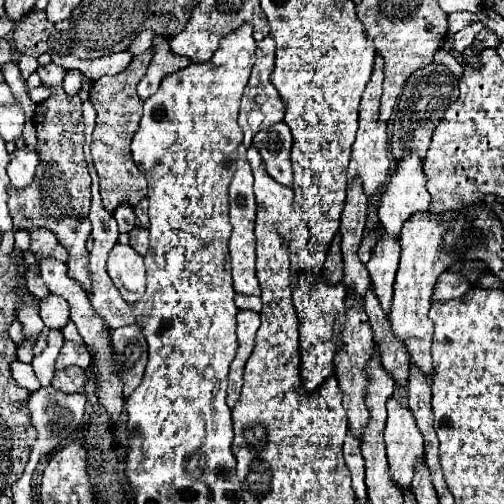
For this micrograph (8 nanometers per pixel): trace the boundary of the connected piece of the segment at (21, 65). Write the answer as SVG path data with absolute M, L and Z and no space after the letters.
M21 55L21 59L19 59L17 65L25 81L27 81L28 77L39 67L37 59L33 59L33 57L29 57L29 55Z

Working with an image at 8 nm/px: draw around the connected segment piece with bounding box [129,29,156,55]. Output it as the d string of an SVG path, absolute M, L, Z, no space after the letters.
M145 29L137 35L137 41L133 41L133 43L131 43L129 51L131 51L133 55L147 51L147 49L152 46L152 41L155 35L156 33L152 29Z

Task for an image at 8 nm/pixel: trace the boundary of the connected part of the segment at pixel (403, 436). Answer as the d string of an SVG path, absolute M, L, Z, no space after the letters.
M391 397L387 411L389 417L385 423L385 445L389 475L401 489L411 489L415 467L425 461L423 435L405 403Z

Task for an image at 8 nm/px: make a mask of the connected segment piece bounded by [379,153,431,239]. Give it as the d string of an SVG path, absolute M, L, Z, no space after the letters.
M409 153L397 165L393 179L389 179L389 183L385 185L385 191L383 191L383 197L381 197L381 207L379 207L379 221L381 221L381 225L383 225L383 229L389 237L399 239L403 223L409 217L413 217L415 213L427 213L429 205L431 205L431 197L429 197L429 191L425 189L423 165L421 165L417 155Z

